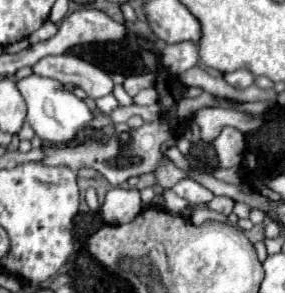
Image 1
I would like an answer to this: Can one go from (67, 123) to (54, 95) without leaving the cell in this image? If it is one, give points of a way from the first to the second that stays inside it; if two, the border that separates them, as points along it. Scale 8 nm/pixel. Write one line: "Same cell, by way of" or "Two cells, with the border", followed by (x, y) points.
Same cell, by way of (62, 109)

